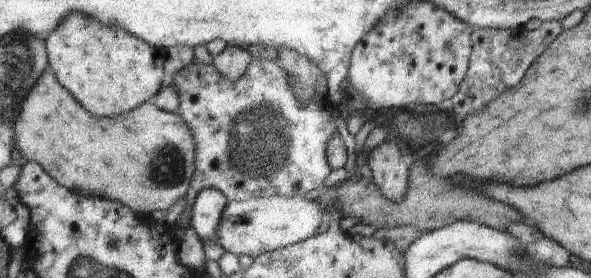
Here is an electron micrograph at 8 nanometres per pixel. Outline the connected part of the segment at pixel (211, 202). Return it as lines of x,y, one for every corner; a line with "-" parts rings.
205,188
195,198
191,208
190,228
204,240
211,240
216,246
216,229
228,204
225,193
215,188

